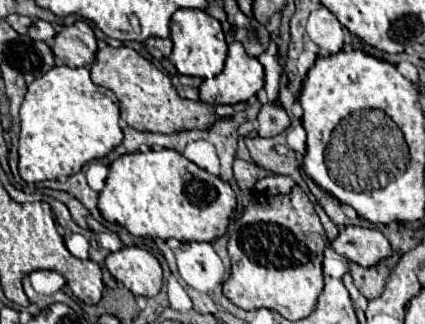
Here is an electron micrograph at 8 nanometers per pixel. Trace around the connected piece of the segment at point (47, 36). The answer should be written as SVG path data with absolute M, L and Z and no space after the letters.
M36 20L36 22L30 26L28 36L30 36L32 40L42 40L42 42L46 42L46 40L52 40L52 38L56 36L56 30L52 28L52 24L50 24L50 22Z

